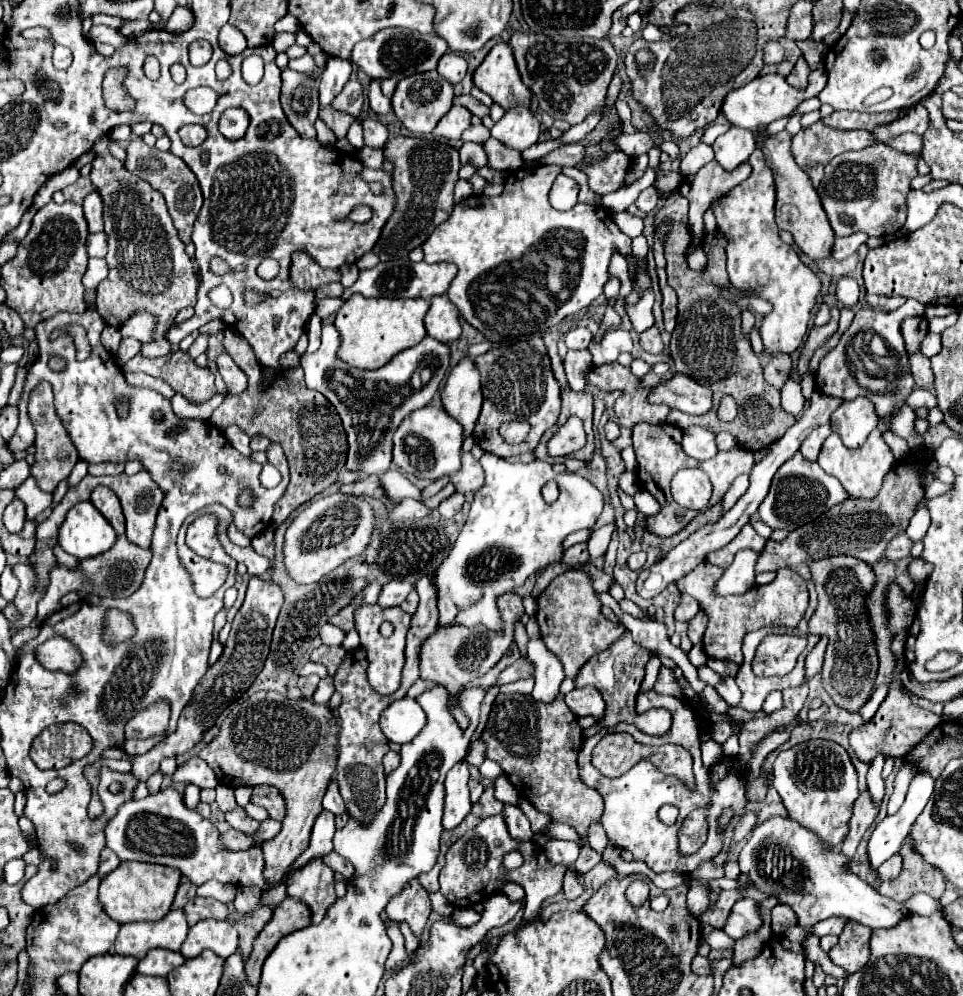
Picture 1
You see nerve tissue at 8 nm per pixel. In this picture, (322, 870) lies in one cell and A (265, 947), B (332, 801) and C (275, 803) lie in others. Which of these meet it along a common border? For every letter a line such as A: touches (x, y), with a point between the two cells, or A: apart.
A: touches (304, 903)
B: apart
C: apart

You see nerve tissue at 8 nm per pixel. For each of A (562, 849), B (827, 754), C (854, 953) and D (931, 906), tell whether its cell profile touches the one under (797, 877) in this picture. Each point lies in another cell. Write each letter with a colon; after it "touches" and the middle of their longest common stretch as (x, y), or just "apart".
A: apart
B: touches (813, 831)
C: touches (861, 924)
D: touches (906, 907)

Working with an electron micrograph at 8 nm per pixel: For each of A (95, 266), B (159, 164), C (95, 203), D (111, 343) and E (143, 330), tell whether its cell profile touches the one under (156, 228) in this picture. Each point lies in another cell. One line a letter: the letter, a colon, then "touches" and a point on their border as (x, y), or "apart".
A: touches (107, 275)
B: touches (162, 197)
C: touches (103, 207)
D: touches (112, 326)
E: touches (155, 324)

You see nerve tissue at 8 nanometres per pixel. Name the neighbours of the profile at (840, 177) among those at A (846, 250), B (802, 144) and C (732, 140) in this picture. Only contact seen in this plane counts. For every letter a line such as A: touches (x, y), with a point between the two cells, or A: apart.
A: touches (853, 233)
B: touches (841, 153)
C: apart

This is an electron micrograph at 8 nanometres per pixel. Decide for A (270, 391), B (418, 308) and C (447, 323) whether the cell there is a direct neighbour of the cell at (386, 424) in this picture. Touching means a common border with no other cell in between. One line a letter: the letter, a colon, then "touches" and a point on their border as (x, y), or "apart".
A: touches (334, 407)
B: touches (366, 368)
C: touches (437, 340)

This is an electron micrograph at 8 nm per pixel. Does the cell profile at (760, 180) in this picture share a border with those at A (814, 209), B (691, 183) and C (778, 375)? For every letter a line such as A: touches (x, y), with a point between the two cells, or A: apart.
A: touches (774, 189)
B: touches (741, 181)
C: touches (777, 354)

